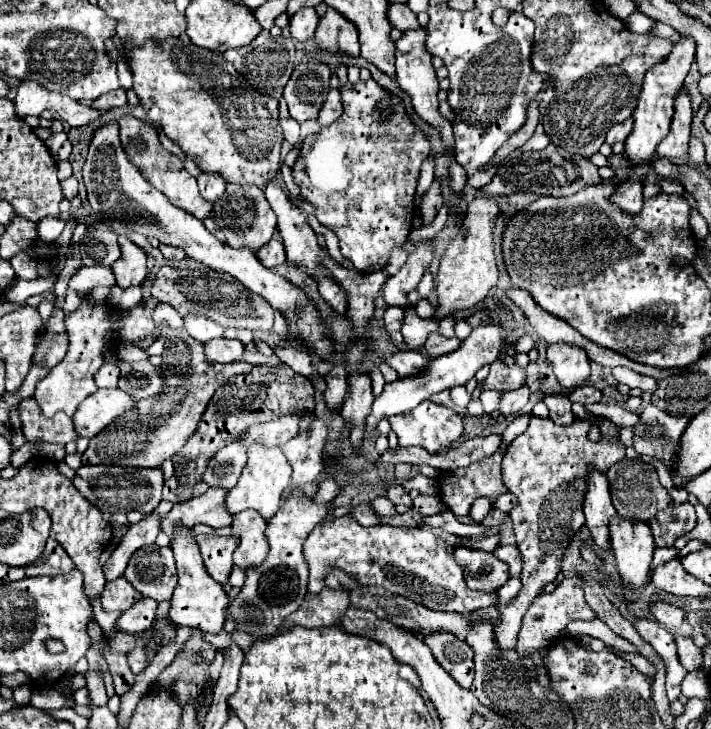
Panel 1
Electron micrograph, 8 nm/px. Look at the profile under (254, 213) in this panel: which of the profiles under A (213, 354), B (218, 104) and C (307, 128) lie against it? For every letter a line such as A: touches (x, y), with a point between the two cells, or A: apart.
A: apart
B: touches (246, 183)
C: apart

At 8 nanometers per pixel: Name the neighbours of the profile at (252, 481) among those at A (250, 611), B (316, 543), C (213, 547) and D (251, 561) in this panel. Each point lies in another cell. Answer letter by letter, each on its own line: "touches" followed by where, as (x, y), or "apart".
A: touches (273, 514)
B: apart
C: apart
D: touches (252, 510)

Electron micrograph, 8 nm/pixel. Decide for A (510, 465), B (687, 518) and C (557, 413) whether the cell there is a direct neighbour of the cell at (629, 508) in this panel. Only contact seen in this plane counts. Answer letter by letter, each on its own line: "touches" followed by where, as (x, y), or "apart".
A: touches (613, 464)
B: touches (659, 510)
C: apart

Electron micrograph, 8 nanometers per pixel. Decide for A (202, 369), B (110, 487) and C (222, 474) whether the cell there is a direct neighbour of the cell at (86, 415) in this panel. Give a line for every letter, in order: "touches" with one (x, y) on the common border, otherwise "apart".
A: touches (123, 414)
B: apart
C: apart

